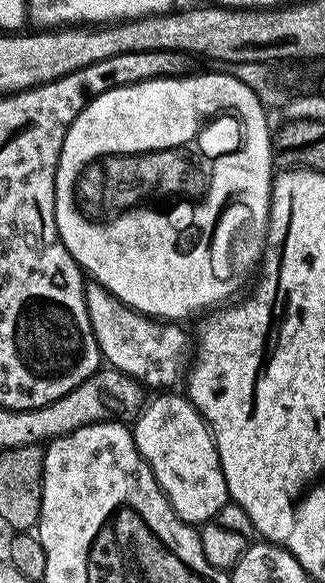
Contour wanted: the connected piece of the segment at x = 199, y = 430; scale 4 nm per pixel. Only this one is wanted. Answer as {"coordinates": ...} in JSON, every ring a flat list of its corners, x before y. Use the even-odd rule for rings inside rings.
{"coordinates":[[160,394,157,400,149,399,145,403,141,413,136,417,134,421,134,427,132,428,132,437,136,440,136,448,140,451,141,458,150,466,150,470,154,474,154,478,160,484,160,489,166,494,166,498,170,502,170,506,174,506,174,510,181,516,187,524,193,526,202,526,206,521,214,519,218,514,218,510,222,510,222,506,226,506,230,502,228,495,228,487,226,486,226,478,222,474,222,466,220,465,220,459,218,458,218,450,216,449,216,443,212,437,212,432,208,429,208,424,204,421,200,412,195,406,192,405,191,400,187,395,180,394,180,396,168,396,172,394]]}

